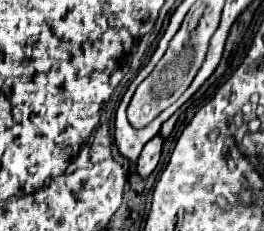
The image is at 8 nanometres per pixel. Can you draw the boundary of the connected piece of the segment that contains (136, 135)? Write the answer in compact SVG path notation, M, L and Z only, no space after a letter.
M128 96L122 100L122 104L120 104L120 108L116 110L116 128L114 128L114 140L116 140L116 146L118 146L118 150L128 158L128 160L132 160L132 162L136 162L138 160L138 156L140 156L140 152L142 152L142 148L144 148L144 144L150 140L150 138L154 138L156 134L158 134L158 130L160 130L160 126L162 126L162 122L166 122L186 100L188 100L188 96L182 96L182 98L178 98L170 108L166 108L158 118L154 118L148 126L144 126L144 128L134 128L130 122L128 122L128 116L126 116L126 100L130 100Z

